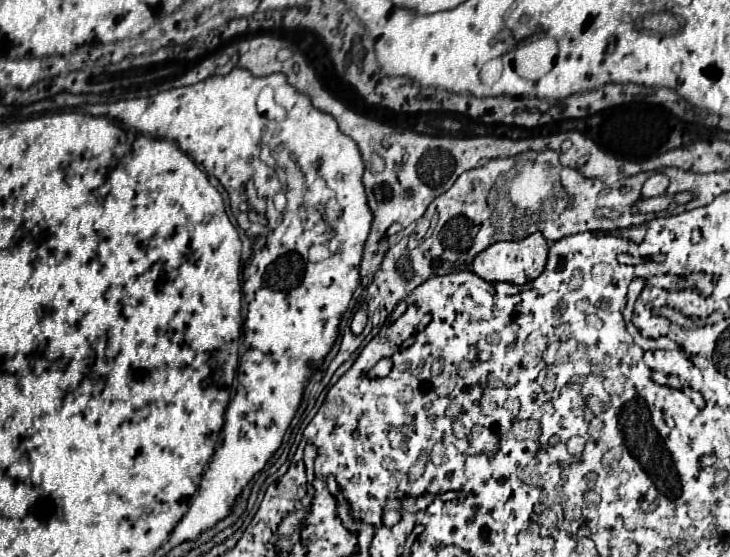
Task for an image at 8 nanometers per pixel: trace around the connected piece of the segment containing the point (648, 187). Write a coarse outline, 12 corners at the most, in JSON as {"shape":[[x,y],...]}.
{"shape":[[654,173],[642,187],[642,197],[666,193],[668,177]]}

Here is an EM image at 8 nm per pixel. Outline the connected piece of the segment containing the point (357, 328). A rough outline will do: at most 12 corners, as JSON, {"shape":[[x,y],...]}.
{"shape":[[360,309],[352,319],[352,333],[360,335],[368,321],[368,311]]}

